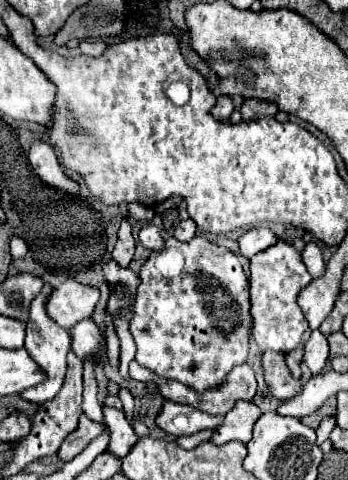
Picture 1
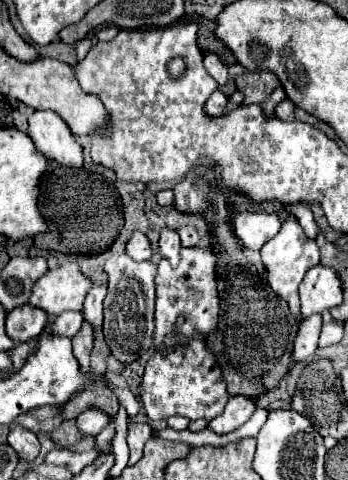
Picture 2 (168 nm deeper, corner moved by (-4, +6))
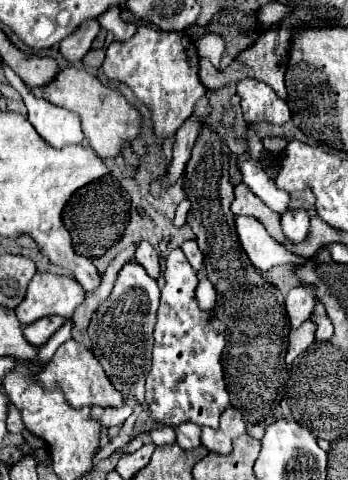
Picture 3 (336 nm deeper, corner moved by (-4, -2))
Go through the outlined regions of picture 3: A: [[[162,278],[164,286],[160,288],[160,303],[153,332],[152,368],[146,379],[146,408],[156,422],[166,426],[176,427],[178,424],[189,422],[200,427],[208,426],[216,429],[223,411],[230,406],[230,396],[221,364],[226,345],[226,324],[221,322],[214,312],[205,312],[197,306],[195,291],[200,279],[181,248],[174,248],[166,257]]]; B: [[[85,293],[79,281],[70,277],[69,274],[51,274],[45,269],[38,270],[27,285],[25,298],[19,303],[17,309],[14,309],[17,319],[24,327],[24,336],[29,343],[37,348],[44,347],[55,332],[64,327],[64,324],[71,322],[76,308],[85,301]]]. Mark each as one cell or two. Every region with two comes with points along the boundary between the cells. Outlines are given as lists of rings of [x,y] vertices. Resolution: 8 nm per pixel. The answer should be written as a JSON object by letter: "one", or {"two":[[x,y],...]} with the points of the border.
{"A":"one","B":{"two":[[70,320],[64,315],[52,314],[45,315],[23,326]]}}

